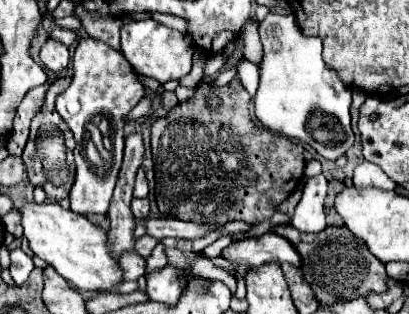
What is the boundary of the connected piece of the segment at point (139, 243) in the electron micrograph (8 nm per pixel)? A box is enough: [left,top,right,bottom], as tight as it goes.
[135,235,157,257]

